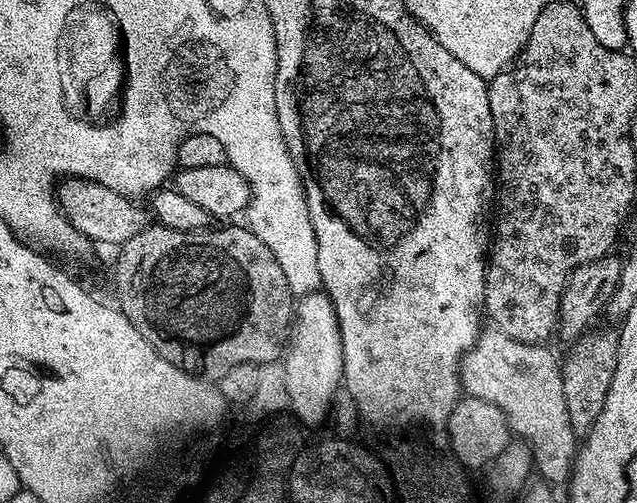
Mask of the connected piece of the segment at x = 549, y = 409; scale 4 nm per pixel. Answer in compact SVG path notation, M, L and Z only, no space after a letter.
M487 327L480 332L478 339L473 343L473 347L469 347L469 351L464 353L463 357L459 360L459 384L462 392L468 397L476 397L477 399L485 399L501 407L507 415L508 421L511 422L514 432L519 433L520 438L526 439L526 442L531 446L533 450L533 461L537 466L537 473L542 480L550 481L552 485L556 487L563 487L571 480L571 470L575 467L575 455L577 452L577 444L575 445L575 437L577 437L577 431L573 427L573 423L569 423L569 410L565 408L565 383L563 382L563 367L560 358L555 358L555 353L546 344L533 342L518 341L517 339L505 335L505 331L496 329L494 327Z

